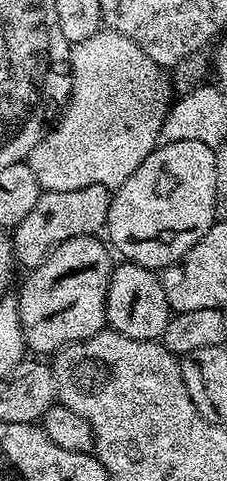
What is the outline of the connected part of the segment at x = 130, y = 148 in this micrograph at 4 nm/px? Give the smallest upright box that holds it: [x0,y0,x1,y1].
[27,28,175,192]

